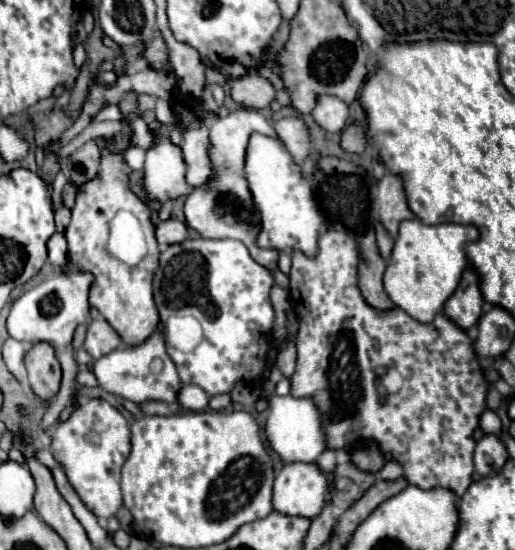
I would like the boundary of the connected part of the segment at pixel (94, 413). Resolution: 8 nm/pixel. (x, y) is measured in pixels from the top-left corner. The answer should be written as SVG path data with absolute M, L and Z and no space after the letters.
M91 398L85 404L79 404L53 434L53 454L57 462L65 470L71 486L85 502L85 506L103 522L115 516L123 506L119 472L131 450L129 438L131 430L123 414L101 398Z

